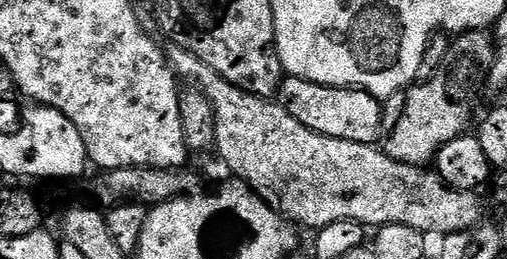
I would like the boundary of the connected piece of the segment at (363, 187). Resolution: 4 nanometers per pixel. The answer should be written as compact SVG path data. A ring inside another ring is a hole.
M173 46L168 49L167 55L169 65L178 77L182 81L189 80L185 82L192 82L200 88L211 102L215 114L215 152L221 155L222 162L233 171L230 173L258 193L276 201L281 215L294 225L316 230L331 226L331 222L350 220L364 224L369 230L394 224L411 226L430 237L444 238L482 223L480 195L477 192L456 192L436 170L399 162L381 151L377 144L347 142L343 138L327 138L327 134L307 130L307 126L303 126L303 122L295 122L295 118L291 118L291 114L287 114L285 107L276 99L244 92L187 50Z

